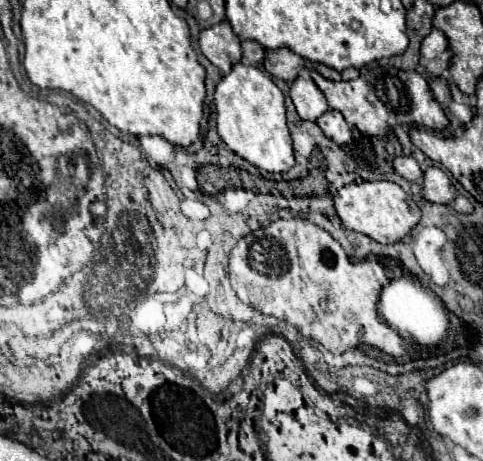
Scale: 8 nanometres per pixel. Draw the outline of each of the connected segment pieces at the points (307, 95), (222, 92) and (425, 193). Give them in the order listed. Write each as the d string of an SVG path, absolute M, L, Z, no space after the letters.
M298 76L290 84L290 98L302 120L318 120L320 114L324 114L328 110L324 94L314 84L314 80L308 76L306 78Z
M244 62L234 64L230 74L218 82L214 104L218 114L216 130L232 152L268 172L286 172L294 166L292 140L284 114L284 94L260 68Z
M426 168L422 178L422 198L434 204L450 204L456 198L456 188L440 168Z

